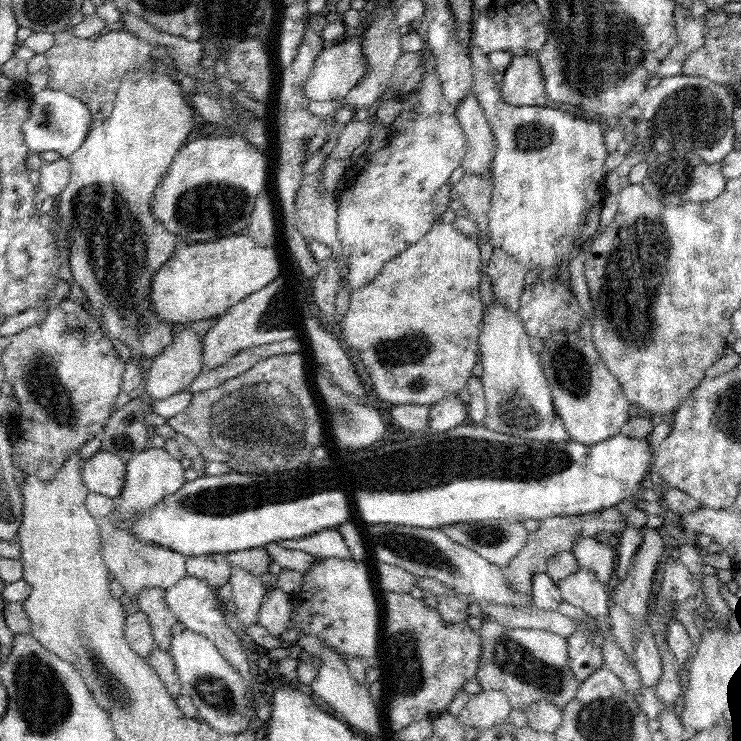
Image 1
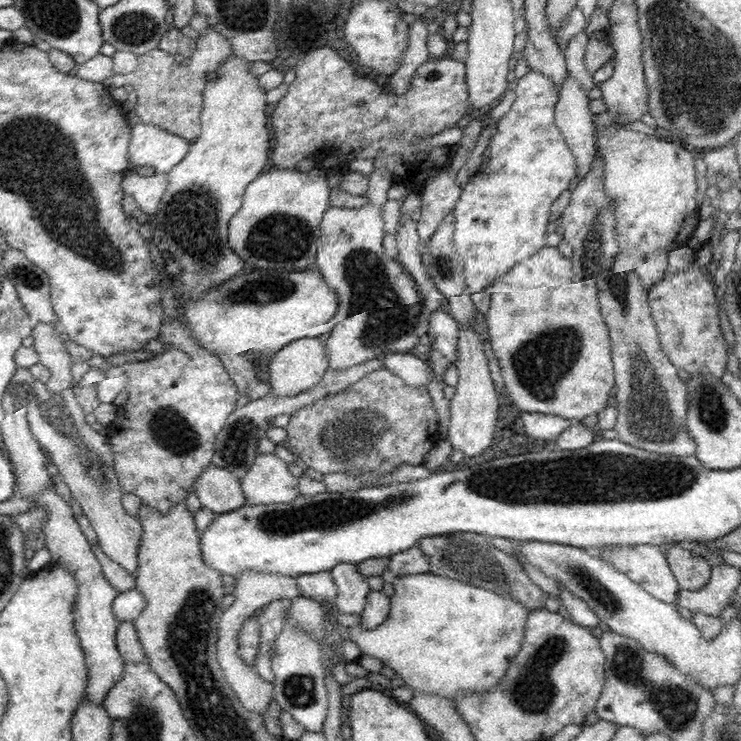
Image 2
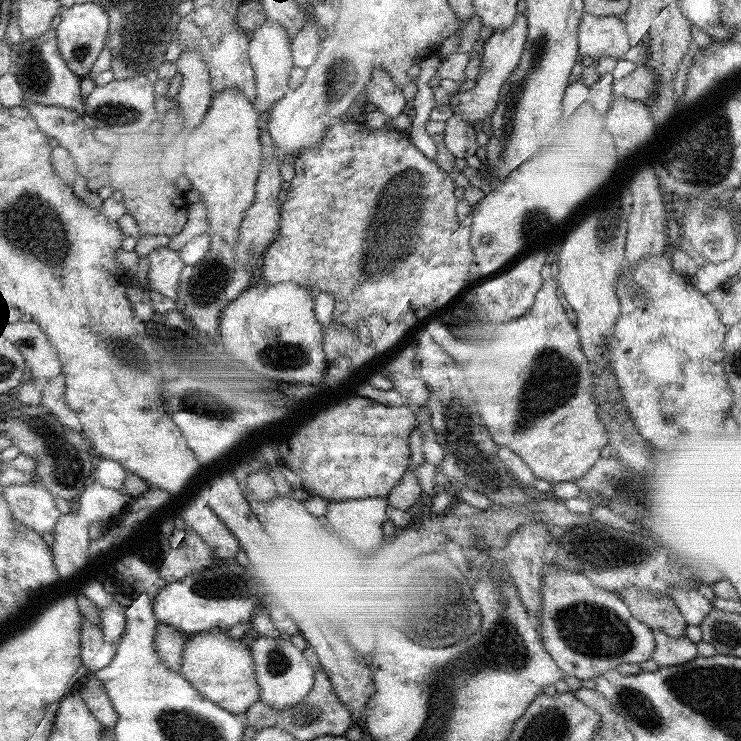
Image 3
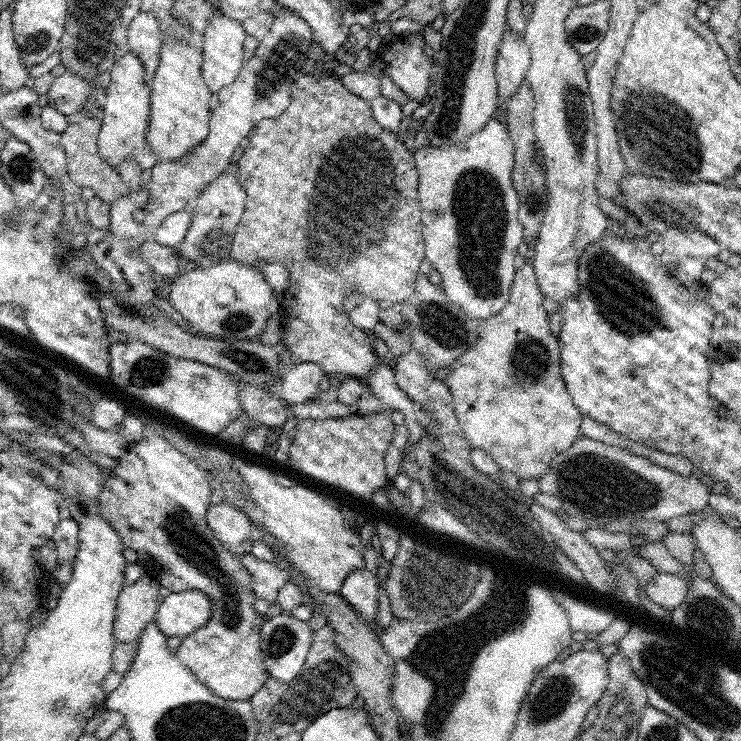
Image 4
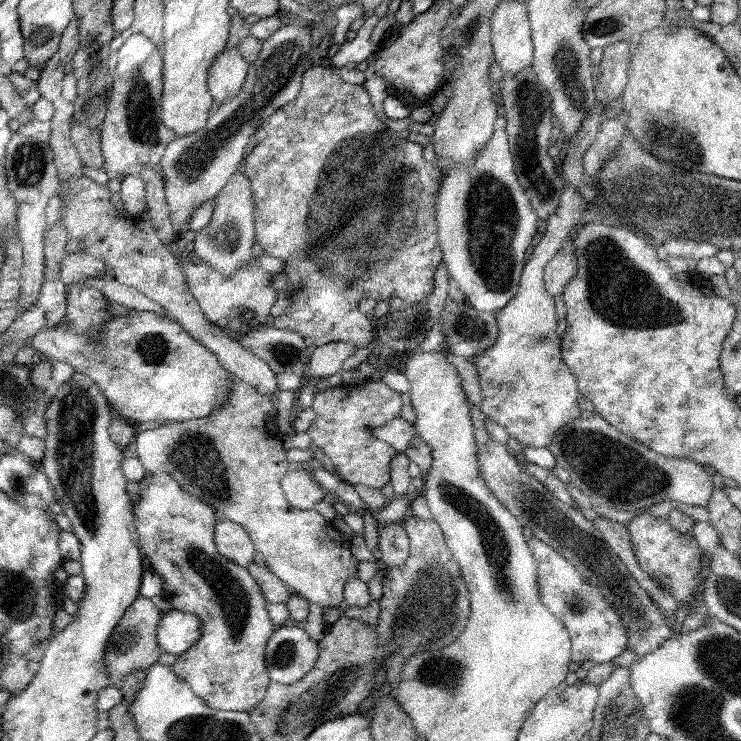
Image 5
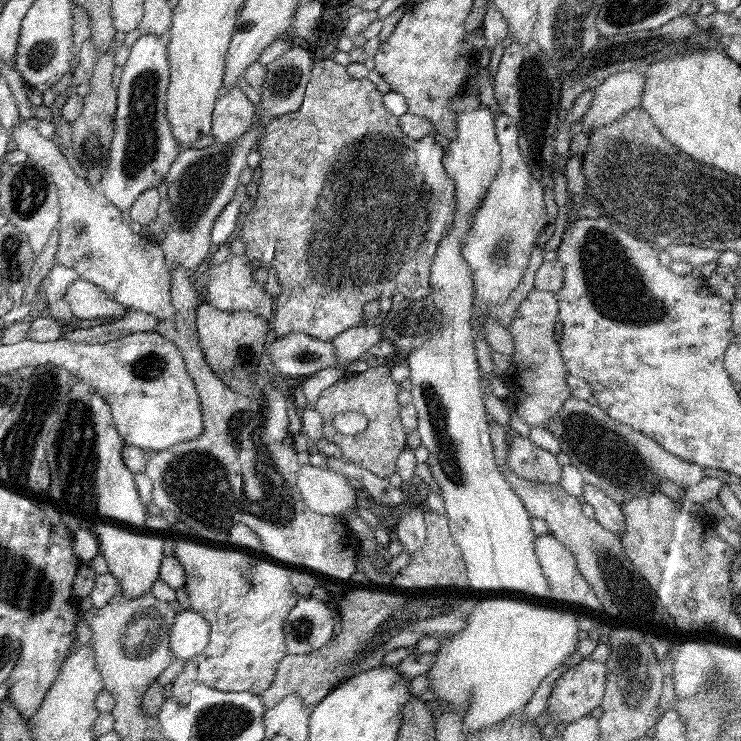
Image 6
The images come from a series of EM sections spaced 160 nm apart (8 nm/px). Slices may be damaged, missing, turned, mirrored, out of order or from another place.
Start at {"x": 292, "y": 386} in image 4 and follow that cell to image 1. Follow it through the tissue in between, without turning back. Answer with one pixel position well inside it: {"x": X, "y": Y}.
{"x": 175, "y": 369}

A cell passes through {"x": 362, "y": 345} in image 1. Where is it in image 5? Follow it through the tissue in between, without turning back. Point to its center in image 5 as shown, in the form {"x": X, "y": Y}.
{"x": 524, "y": 386}

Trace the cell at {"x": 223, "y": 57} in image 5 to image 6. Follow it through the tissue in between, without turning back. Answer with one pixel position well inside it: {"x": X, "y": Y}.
{"x": 233, "y": 115}

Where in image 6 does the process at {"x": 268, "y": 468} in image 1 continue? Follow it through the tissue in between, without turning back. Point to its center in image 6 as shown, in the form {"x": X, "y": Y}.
{"x": 372, "y": 392}

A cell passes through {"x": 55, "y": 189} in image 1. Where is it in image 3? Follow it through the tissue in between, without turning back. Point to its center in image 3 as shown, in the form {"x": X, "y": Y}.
{"x": 165, "y": 269}

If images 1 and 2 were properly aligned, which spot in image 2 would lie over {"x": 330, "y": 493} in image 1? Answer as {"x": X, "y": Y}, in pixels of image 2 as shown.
{"x": 421, "y": 511}

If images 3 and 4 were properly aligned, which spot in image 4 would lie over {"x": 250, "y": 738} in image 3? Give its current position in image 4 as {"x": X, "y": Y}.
{"x": 249, "y": 727}

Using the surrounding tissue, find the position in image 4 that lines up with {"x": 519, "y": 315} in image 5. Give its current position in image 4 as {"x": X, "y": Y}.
{"x": 516, "y": 322}

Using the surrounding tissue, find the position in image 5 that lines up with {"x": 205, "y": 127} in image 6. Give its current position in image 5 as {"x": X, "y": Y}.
{"x": 208, "y": 110}

